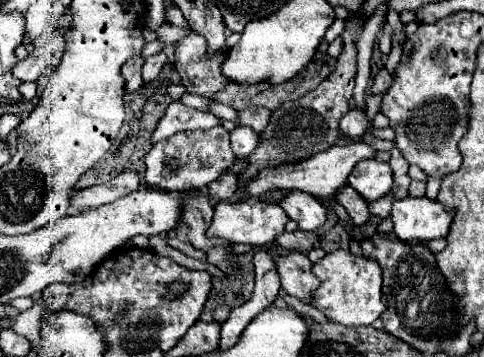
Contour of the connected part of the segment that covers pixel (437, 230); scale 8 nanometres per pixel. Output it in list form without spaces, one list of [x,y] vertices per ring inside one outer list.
[[[403,198],[395,200],[391,208],[393,232],[399,240],[435,240],[445,238],[449,232],[449,224],[453,220],[453,212],[447,212],[437,200],[421,198]]]

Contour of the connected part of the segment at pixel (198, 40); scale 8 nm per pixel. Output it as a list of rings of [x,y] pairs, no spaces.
[[[191,32],[175,44],[173,68],[179,72],[181,84],[187,92],[209,98],[229,84],[221,72],[223,60],[225,54],[207,56],[205,38],[197,32]]]

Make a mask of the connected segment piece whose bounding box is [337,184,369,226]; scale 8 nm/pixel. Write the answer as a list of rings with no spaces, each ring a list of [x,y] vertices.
[[[345,184],[343,188],[337,190],[337,202],[347,210],[351,222],[355,226],[361,226],[369,220],[369,210],[367,210],[367,202],[349,186]]]

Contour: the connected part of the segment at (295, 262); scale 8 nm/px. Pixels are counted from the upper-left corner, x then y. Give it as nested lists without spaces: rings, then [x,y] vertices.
[[[291,252],[275,258],[283,290],[301,302],[309,304],[311,292],[319,288],[319,280],[311,272],[311,260],[303,252]]]

